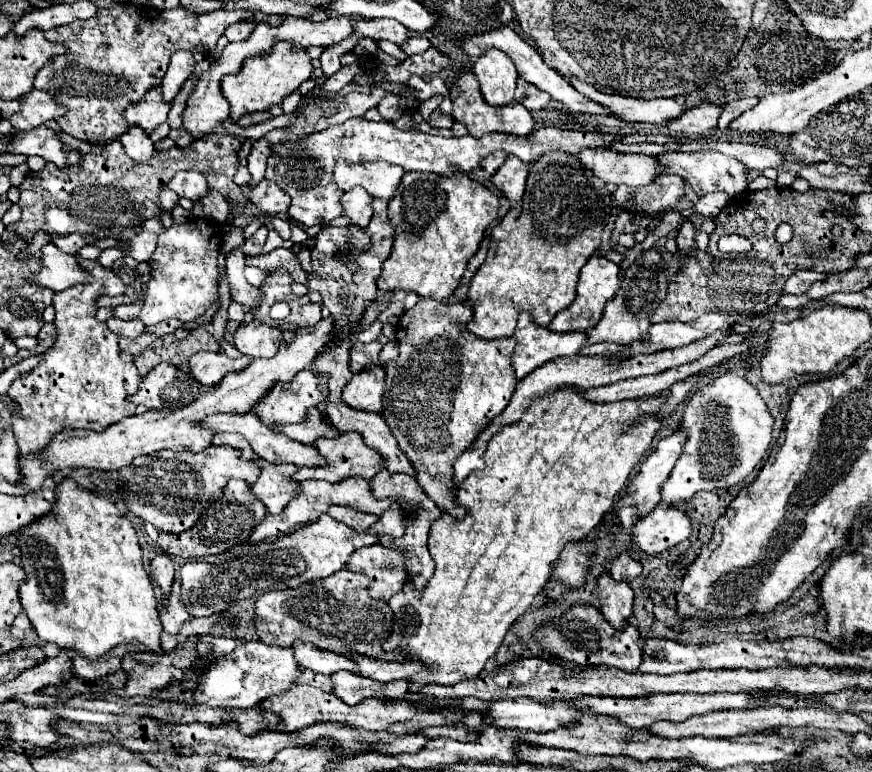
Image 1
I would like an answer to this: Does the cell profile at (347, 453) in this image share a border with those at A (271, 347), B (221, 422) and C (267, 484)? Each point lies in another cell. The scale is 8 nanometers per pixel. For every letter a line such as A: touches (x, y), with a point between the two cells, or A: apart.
A: apart
B: touches (320, 454)
C: touches (293, 475)

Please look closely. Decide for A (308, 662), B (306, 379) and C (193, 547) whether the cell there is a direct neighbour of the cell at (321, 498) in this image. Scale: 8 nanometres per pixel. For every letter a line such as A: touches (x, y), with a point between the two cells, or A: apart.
A: apart
B: apart
C: touches (256, 526)

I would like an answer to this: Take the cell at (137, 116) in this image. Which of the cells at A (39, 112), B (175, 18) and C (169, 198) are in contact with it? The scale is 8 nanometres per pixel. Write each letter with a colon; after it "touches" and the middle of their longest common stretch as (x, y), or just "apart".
A: apart
B: touches (135, 102)
C: apart

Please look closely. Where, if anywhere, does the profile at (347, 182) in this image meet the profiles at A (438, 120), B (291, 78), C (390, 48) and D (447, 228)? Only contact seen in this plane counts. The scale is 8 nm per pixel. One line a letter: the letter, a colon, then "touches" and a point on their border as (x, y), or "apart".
A: apart
B: apart
C: apart
D: touches (398, 186)

